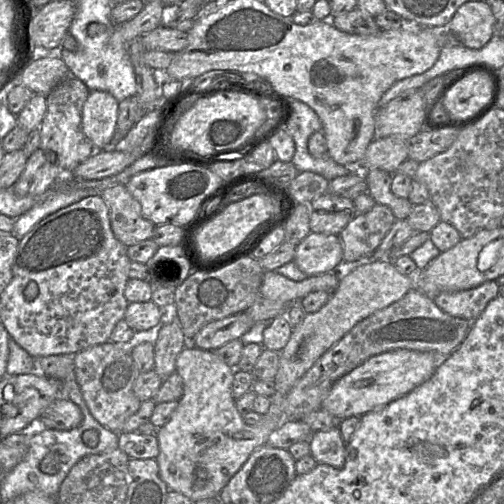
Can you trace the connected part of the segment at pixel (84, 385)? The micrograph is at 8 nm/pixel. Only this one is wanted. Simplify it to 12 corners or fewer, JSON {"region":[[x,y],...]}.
{"region":[[111,341],[75,354],[91,415],[123,432],[141,405],[140,372]]}

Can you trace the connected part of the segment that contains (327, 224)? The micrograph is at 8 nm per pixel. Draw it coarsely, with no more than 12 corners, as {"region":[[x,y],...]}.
{"region":[[328,191],[312,200],[310,230],[339,235],[358,212]]}

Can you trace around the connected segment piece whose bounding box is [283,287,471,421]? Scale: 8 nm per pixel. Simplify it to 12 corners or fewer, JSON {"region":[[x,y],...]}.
{"region":[[414,287],[355,325],[303,374],[283,419],[396,349],[450,355],[471,322]]}

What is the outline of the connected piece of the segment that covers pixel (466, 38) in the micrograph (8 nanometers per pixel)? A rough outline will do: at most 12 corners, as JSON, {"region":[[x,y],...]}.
{"region":[[468,1],[447,31],[470,49],[493,36],[489,1]]}

